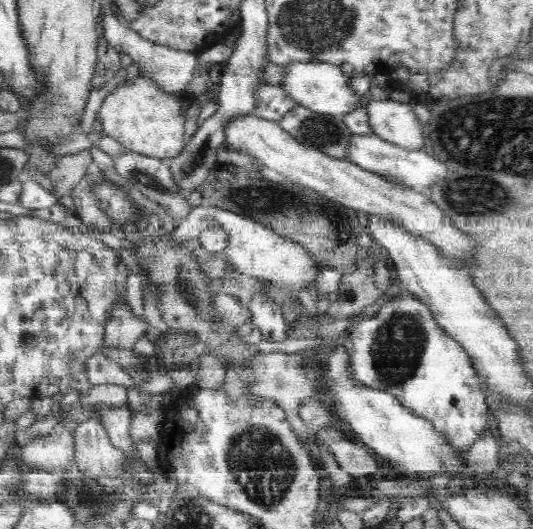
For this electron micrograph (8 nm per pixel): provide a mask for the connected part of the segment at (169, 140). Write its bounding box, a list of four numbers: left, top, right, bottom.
[98,78,185,159]

